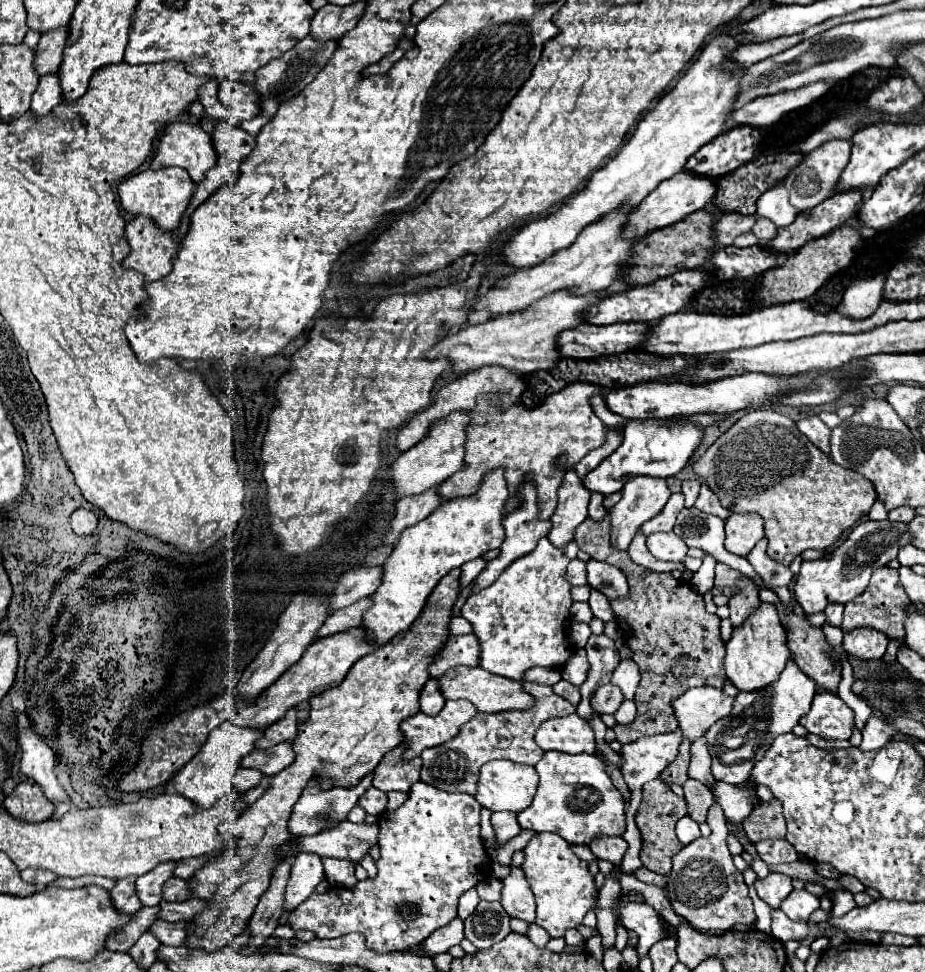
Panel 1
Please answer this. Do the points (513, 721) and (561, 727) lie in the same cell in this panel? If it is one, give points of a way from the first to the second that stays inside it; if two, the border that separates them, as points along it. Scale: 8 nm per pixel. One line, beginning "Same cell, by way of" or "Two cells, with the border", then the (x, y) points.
Two cells, with the border (545, 751), (535, 741), (536, 730), (538, 730), (540, 724), (546, 720), (569, 716), (576, 711)

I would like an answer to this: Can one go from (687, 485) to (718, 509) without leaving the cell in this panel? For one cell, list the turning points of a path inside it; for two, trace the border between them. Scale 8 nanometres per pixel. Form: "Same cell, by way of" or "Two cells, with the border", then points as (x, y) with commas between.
Two cells, with the border (694, 507), (697, 497), (699, 496), (699, 491), (702, 482)

